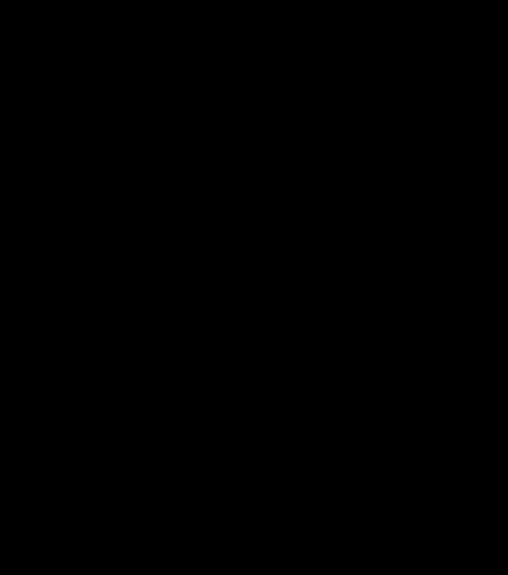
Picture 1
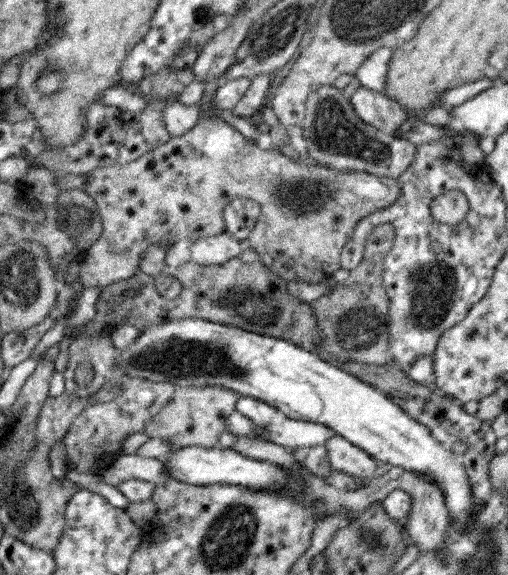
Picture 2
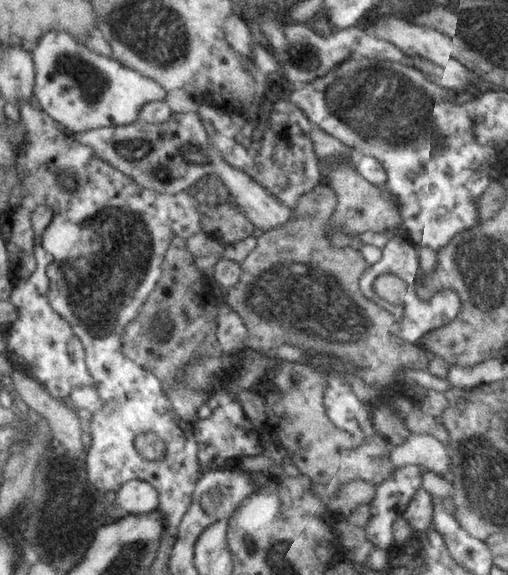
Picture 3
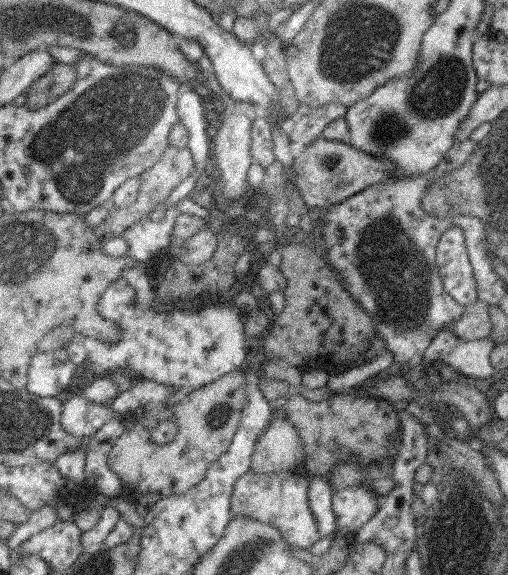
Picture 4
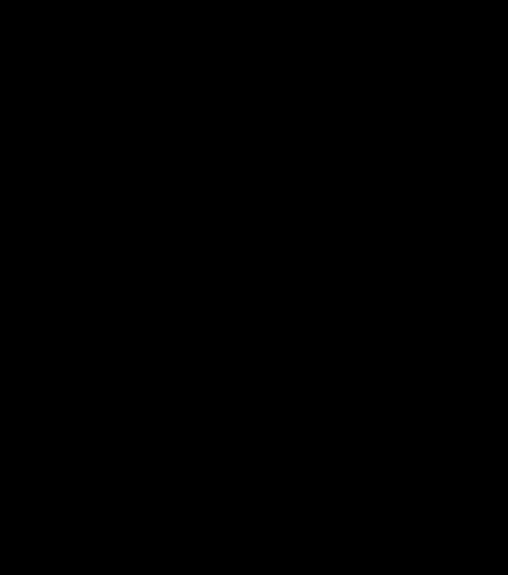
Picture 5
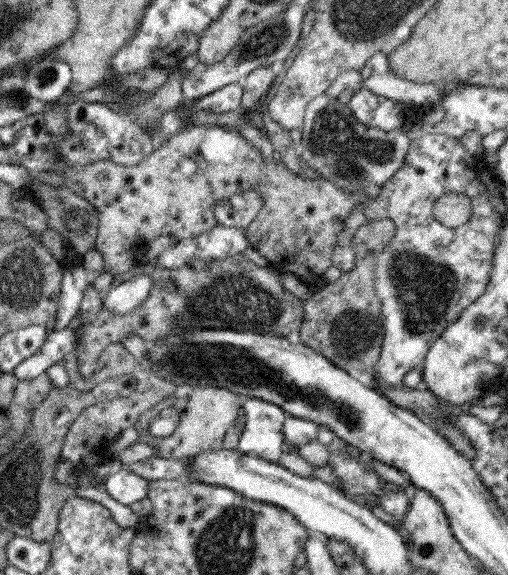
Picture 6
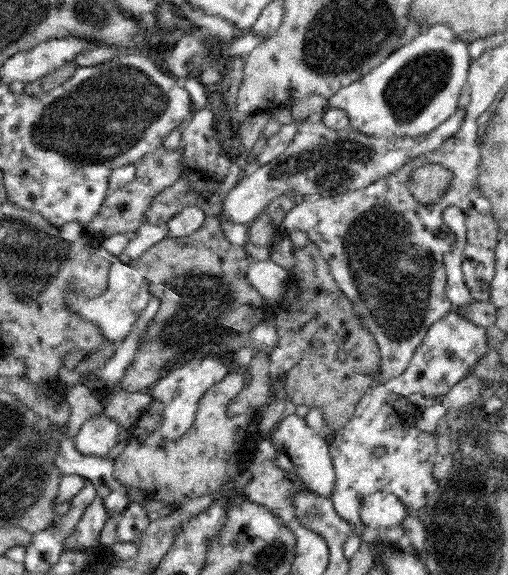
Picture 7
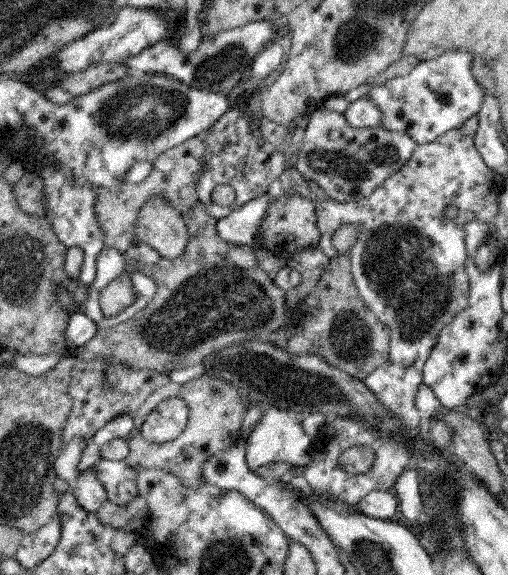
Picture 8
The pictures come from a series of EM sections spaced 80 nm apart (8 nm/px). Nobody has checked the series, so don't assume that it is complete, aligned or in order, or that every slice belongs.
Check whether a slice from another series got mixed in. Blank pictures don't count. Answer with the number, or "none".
none

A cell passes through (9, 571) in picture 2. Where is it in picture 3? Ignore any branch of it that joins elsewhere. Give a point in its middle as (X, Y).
(471, 554)

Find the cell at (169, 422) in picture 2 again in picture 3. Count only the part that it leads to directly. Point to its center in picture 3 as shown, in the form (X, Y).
(297, 414)

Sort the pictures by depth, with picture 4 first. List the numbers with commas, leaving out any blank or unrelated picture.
4, 7, 3, 8, 6, 2

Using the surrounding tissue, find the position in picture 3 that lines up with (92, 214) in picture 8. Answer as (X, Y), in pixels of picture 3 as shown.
(418, 205)

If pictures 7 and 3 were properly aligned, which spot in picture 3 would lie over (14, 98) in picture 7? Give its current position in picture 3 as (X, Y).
(478, 112)

